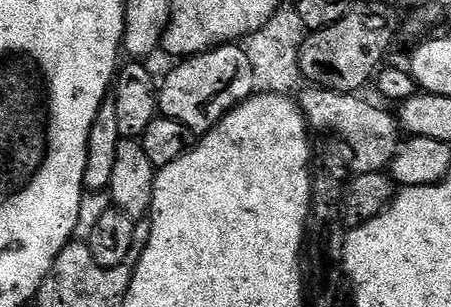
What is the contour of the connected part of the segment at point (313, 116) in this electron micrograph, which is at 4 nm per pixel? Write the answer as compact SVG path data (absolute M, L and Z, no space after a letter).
M305 87L299 96L299 104L305 113L310 130L321 133L334 133L343 142L344 148L351 151L351 169L354 174L379 173L388 170L390 162L397 154L403 140L403 130L394 114L360 101L360 96L352 93L336 93L320 87Z

